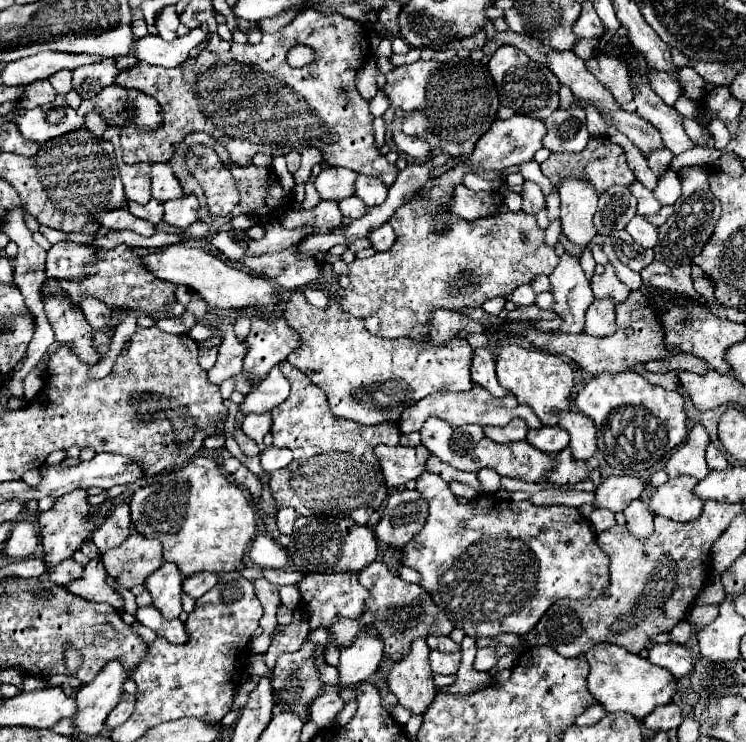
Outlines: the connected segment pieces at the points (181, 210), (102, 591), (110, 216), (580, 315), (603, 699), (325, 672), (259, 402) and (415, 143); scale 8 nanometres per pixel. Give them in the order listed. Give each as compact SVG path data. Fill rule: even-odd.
M189 194L189 196L175 198L175 200L167 200L163 220L171 226L179 226L179 228L187 230L193 222L199 220L197 212L199 212L199 200L197 200L197 196Z
M93 558L85 570L83 570L83 576L69 582L65 586L67 592L79 596L79 598L85 598L89 602L109 602L111 606L115 606L117 610L123 608L123 600L121 596L109 588L109 584L105 582L105 574L103 574L103 562L101 558Z
M117 208L117 210L109 210L109 212L101 212L95 216L97 222L101 226L107 226L111 230L133 230L141 236L151 236L155 234L155 226L147 220L141 220L141 218L135 218L131 212L123 210L123 208Z
M565 252L559 258L559 264L551 272L549 280L553 286L553 298L555 298L553 310L563 318L559 332L569 332L569 334L583 332L585 310L593 302L593 292L579 264L579 258Z
M599 644L593 646L585 654L589 662L589 692L595 696L599 704L605 706L607 712L629 712L637 720L643 720L655 706L671 702L675 694L675 678L671 672L651 664L649 660L635 656L615 644Z
M317 658L317 666L319 666L319 670L321 670L321 680L323 680L325 684L329 684L329 686L339 686L337 668L325 664L325 660L321 660L321 658Z
M275 366L269 376L259 382L259 386L255 386L255 390L251 390L245 396L245 402L239 406L239 410L243 414L249 412L271 412L273 406L277 402L283 402L289 396L289 382L283 376L281 368Z
M395 110L395 118L393 118L393 124L391 124L395 146L403 154L407 154L411 158L429 158L432 154L429 142L427 140L421 140L421 138L411 138L411 136L403 134L401 132L401 118L403 118L403 112L401 110Z

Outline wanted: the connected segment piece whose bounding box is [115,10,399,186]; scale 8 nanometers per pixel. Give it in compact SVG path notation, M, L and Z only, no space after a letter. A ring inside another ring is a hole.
M319 10L299 12L291 24L273 34L263 34L259 44L238 44L233 40L219 38L217 32L211 34L207 47L197 57L187 58L173 70L137 62L135 66L123 70L115 80L127 89L137 89L147 96L153 96L163 110L163 124L155 130L143 130L126 122L120 128L123 140L123 162L167 162L175 154L175 146L185 140L191 132L205 132L217 140L227 152L235 166L251 166L255 154L263 152L269 156L285 156L291 150L301 152L307 146L315 146L323 152L325 162L333 166L349 168L357 174L383 178L385 186L395 182L399 170L389 164L387 158L373 144L373 114L369 112L369 102L361 98L355 88L355 72L369 58L371 46L367 42L367 30L355 20L347 20L341 14L321 14ZM305 44L313 50L315 60L305 68L291 68L287 64L285 52L289 48Z

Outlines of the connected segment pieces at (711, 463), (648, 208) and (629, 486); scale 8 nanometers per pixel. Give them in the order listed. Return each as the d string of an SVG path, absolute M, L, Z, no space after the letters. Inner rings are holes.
M713 442L707 446L707 466L711 470L723 470L723 468L727 468L727 460L725 460L723 452Z
M635 180L635 182L629 186L629 190L631 190L631 192L635 194L635 198L639 200L637 214L641 214L641 216L649 216L649 214L655 214L657 210L661 210L661 204L655 200L653 192L647 190L641 182Z
M613 476L599 484L595 490L595 508L609 508L611 512L621 512L627 504L641 496L645 482L633 476Z

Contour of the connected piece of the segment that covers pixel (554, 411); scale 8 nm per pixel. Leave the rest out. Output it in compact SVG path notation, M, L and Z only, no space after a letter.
M517 344L503 346L497 356L497 380L503 388L515 394L519 404L529 406L547 426L555 426L557 414L569 408L567 400L573 388L573 370L559 354L549 354L535 348L521 348Z

